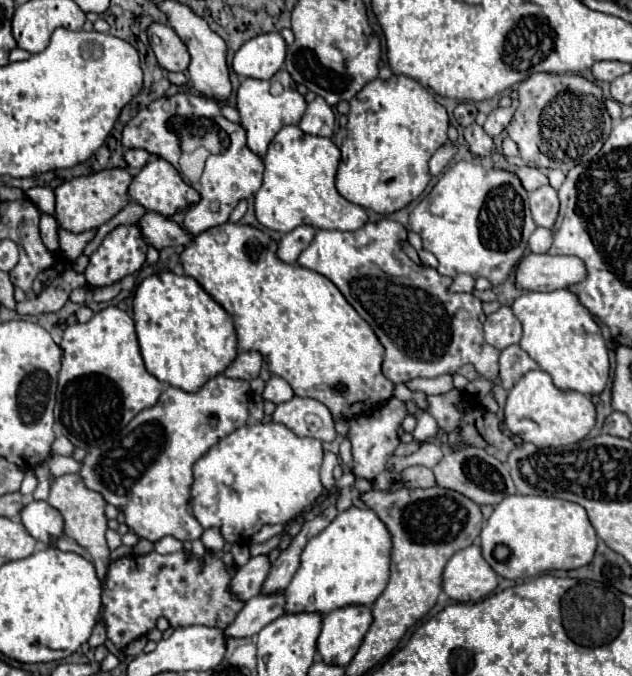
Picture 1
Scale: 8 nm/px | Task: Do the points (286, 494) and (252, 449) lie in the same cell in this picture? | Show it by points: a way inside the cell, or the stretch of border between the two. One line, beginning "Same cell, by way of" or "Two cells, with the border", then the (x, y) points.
Same cell, by way of (258, 475), (241, 470)

